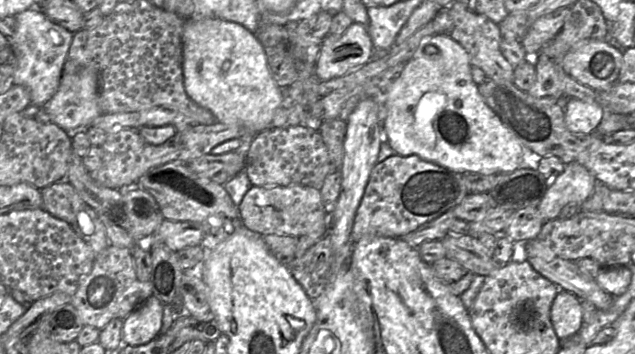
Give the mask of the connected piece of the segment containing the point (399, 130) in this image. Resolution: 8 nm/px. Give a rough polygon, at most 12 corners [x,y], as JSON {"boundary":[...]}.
{"boundary":[[425,36],[384,140],[459,173],[537,169],[485,103],[467,51]]}

